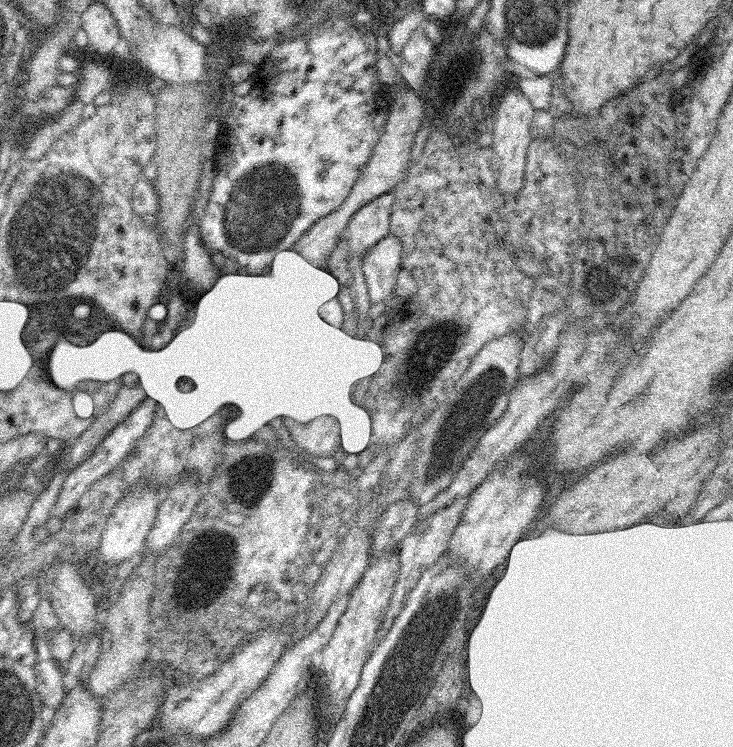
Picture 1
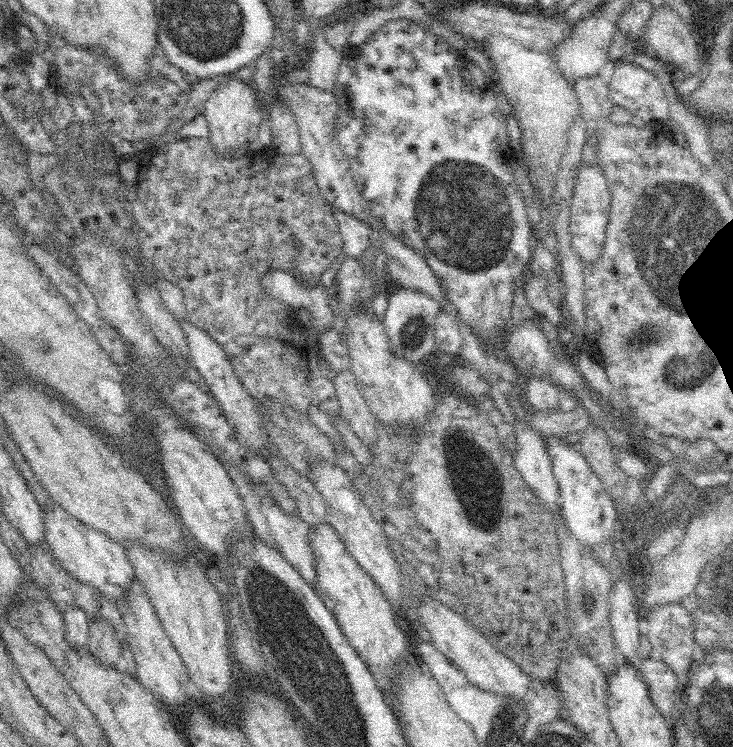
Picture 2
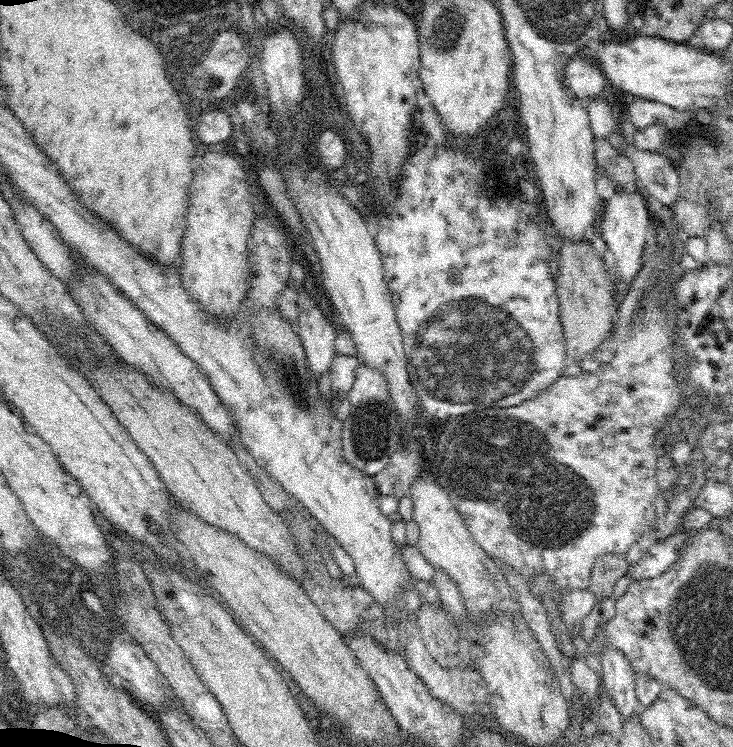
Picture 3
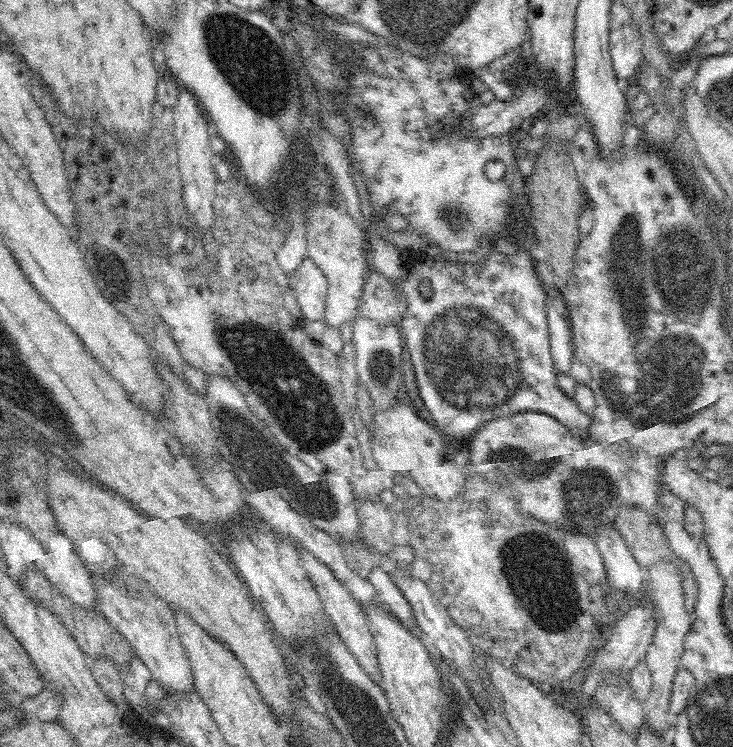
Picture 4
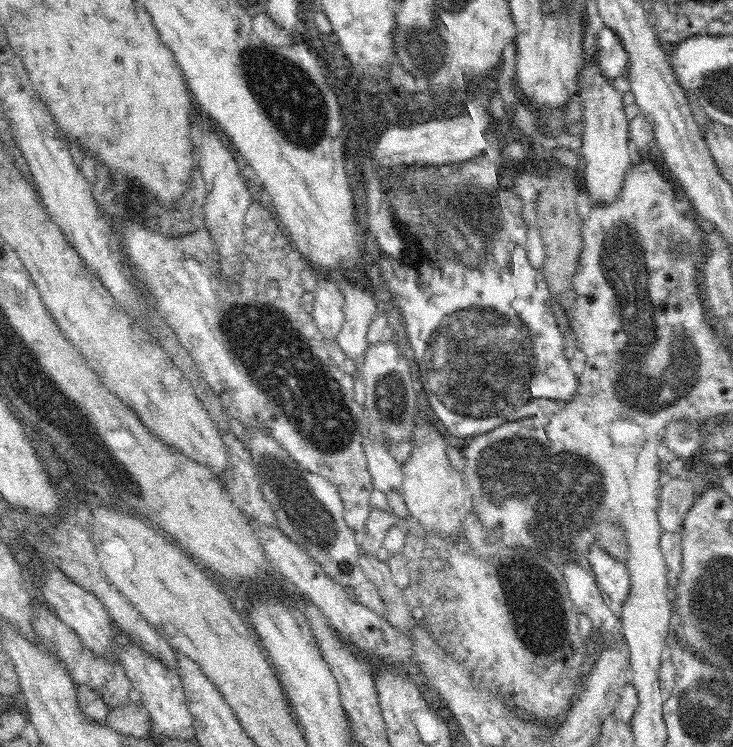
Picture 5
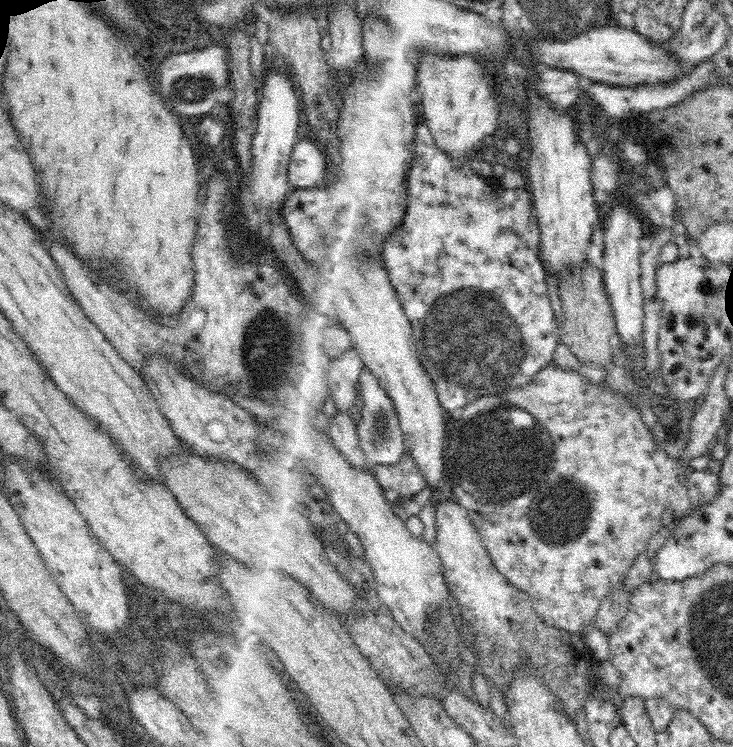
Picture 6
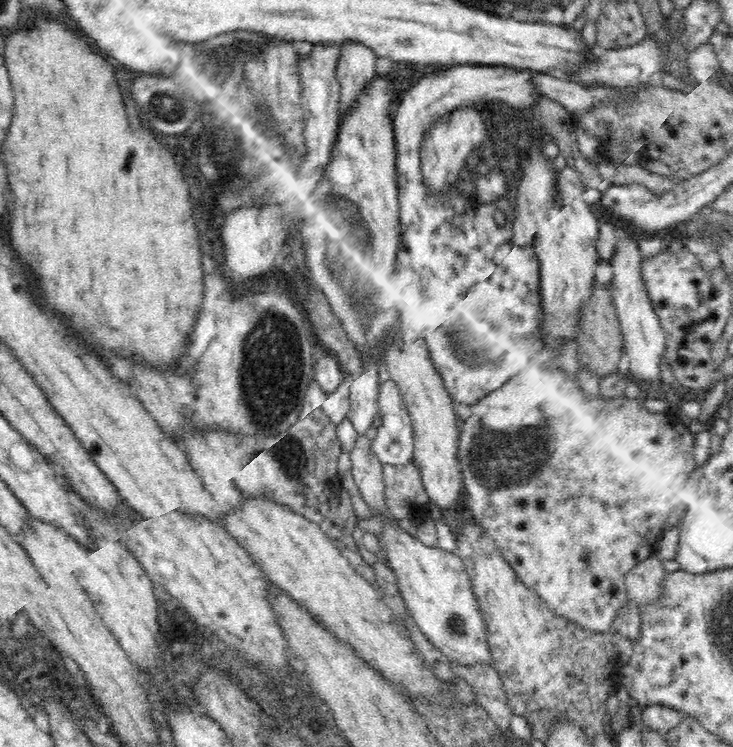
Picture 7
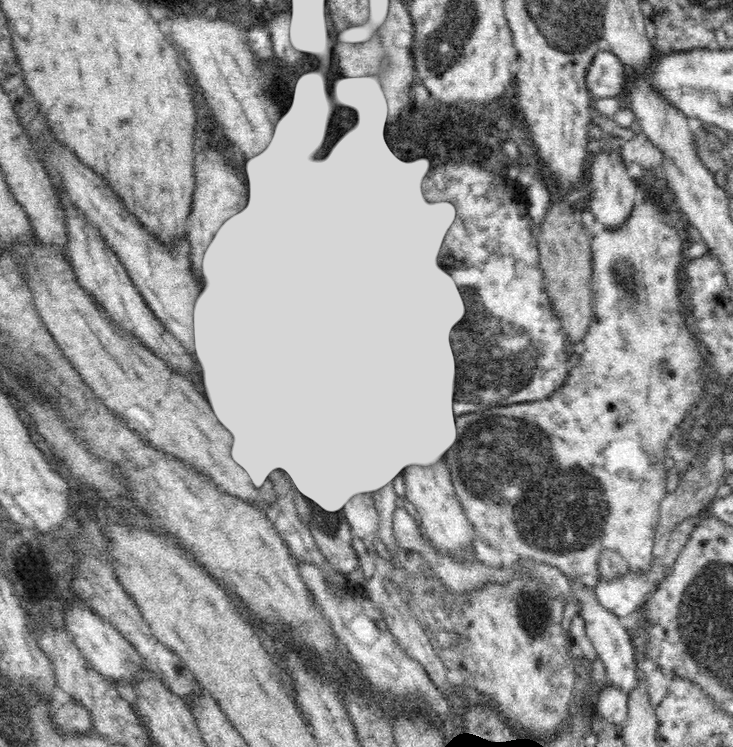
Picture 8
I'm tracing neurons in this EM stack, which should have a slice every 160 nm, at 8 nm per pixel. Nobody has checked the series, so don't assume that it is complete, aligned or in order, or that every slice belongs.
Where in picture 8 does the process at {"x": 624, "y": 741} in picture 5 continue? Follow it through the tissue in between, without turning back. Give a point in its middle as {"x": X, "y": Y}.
{"x": 611, "y": 746}

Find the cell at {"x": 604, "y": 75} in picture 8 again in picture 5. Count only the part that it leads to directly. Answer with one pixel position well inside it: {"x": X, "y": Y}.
{"x": 615, "y": 59}

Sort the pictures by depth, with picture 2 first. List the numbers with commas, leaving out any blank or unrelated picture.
2, 1, 4, 5, 8, 3, 6, 7

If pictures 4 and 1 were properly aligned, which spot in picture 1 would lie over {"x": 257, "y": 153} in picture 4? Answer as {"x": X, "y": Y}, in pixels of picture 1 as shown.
{"x": 439, "y": 141}

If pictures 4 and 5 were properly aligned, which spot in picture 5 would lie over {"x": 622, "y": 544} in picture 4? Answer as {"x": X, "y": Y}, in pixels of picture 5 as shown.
{"x": 604, "y": 535}

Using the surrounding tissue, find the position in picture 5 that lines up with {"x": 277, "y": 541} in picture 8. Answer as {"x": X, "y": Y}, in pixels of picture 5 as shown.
{"x": 273, "y": 558}

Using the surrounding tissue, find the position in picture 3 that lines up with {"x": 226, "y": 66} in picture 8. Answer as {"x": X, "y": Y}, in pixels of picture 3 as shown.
{"x": 220, "y": 59}

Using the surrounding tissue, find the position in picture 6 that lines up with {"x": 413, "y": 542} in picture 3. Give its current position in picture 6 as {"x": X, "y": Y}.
{"x": 424, "y": 538}

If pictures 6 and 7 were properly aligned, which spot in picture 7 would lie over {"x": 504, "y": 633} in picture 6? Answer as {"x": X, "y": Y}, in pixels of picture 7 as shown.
{"x": 523, "y": 638}

